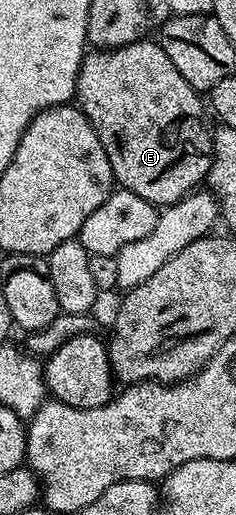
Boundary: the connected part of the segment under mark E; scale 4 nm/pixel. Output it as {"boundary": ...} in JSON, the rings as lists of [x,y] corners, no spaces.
{"boundary":[[[142,40],[132,42],[126,46],[115,46],[112,48],[97,48],[92,52],[86,53],[85,59],[81,61],[81,71],[77,77],[77,92],[75,95],[76,105],[85,114],[85,119],[91,124],[91,128],[95,128],[95,136],[99,136],[99,144],[103,144],[103,152],[107,152],[107,160],[111,160],[111,172],[113,173],[114,183],[122,190],[130,190],[135,192],[135,196],[143,196],[143,200],[147,200],[155,207],[164,208],[172,206],[174,202],[184,198],[186,194],[196,191],[197,186],[206,181],[209,176],[209,169],[213,163],[213,130],[211,126],[205,123],[205,114],[207,118],[207,110],[203,105],[203,98],[198,91],[191,88],[191,84],[187,84],[187,80],[183,80],[183,76],[179,76],[175,64],[171,64],[167,52],[163,52],[160,41]]]}

